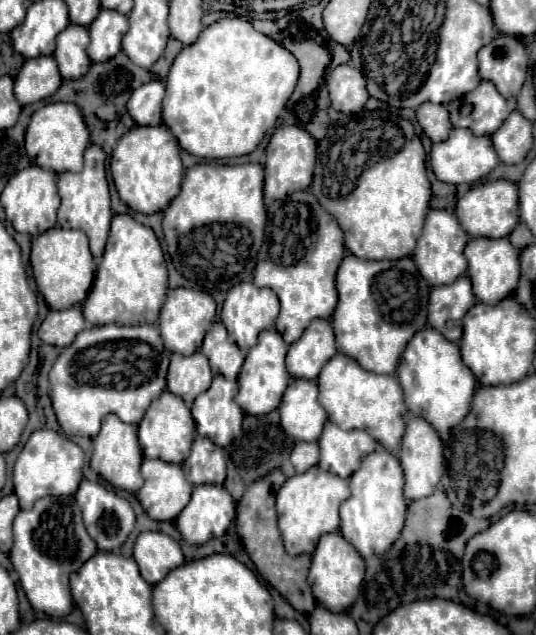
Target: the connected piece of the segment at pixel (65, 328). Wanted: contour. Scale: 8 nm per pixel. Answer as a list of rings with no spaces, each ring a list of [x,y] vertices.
[[[75,305],[63,311],[49,311],[37,335],[47,345],[67,347],[73,343],[77,333],[81,333],[83,329],[85,329],[85,319],[83,319],[81,307]]]

